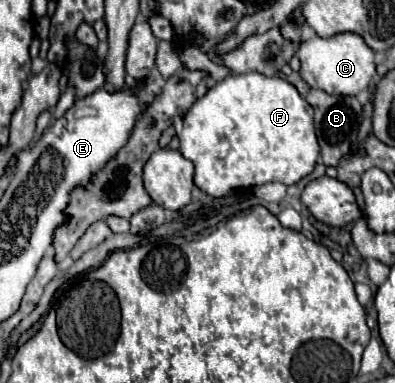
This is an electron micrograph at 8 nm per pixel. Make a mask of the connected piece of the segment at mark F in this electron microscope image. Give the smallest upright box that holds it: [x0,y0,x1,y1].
[180,72,318,198]

